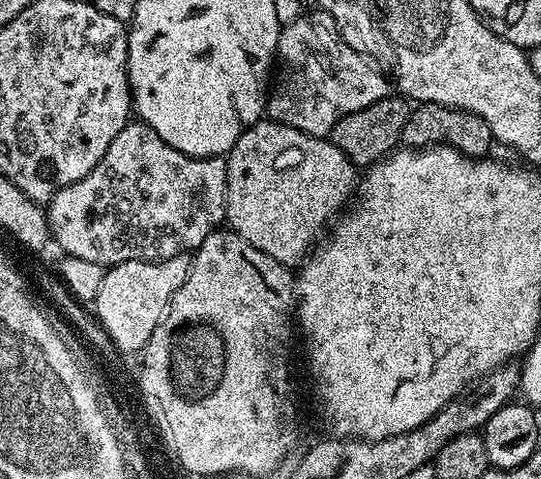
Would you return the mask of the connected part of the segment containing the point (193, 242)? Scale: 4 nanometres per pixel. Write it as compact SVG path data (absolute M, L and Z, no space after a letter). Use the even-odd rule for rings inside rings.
M129 122L125 128L118 130L118 138L114 138L114 142L110 142L110 150L106 150L106 154L102 154L98 166L94 166L94 170L90 170L90 174L86 174L86 178L82 178L65 188L59 188L52 195L46 205L48 231L51 239L61 248L61 253L64 256L82 258L85 262L98 262L105 266L130 262L131 260L151 260L153 262L169 260L172 256L195 253L196 249L202 246L204 239L225 223L224 207L226 206L226 190L228 189L226 186L227 165L228 161L224 156L195 157L182 154L178 150L174 150L174 146L162 142L162 138L158 138L158 134L148 124Z

